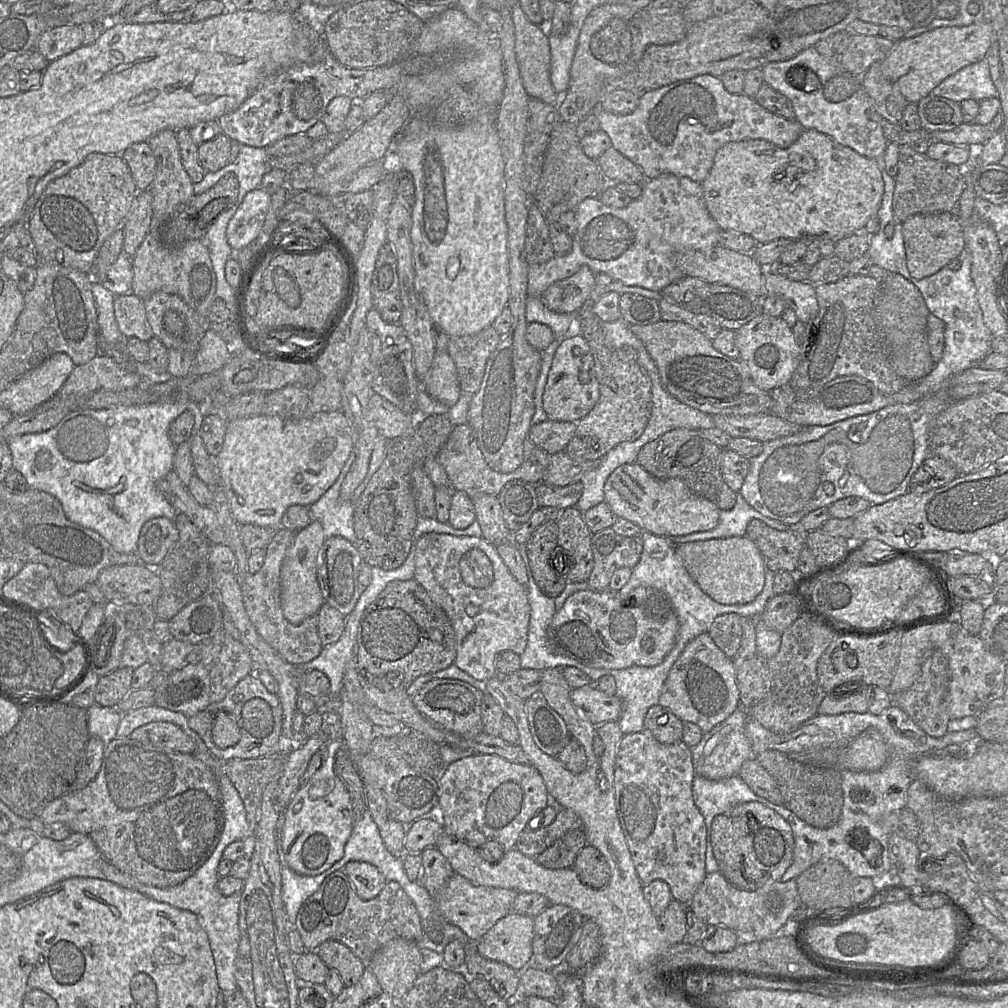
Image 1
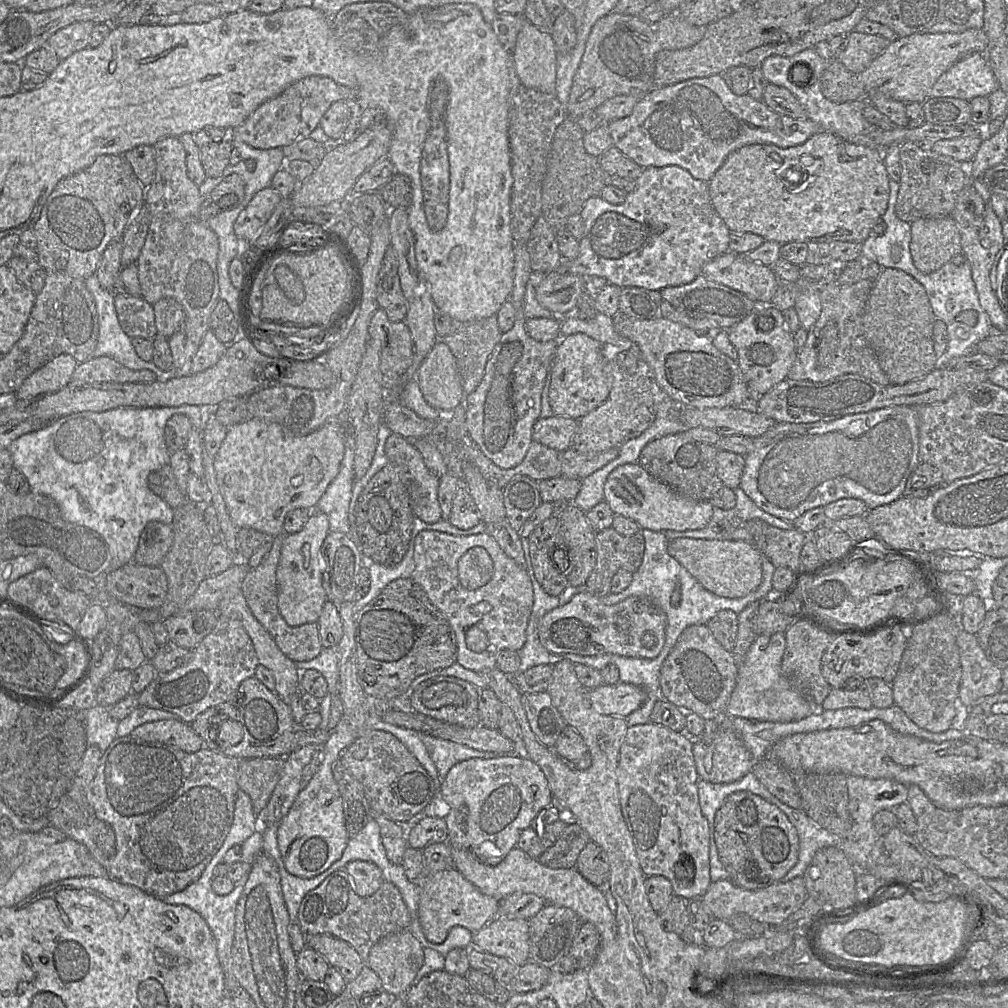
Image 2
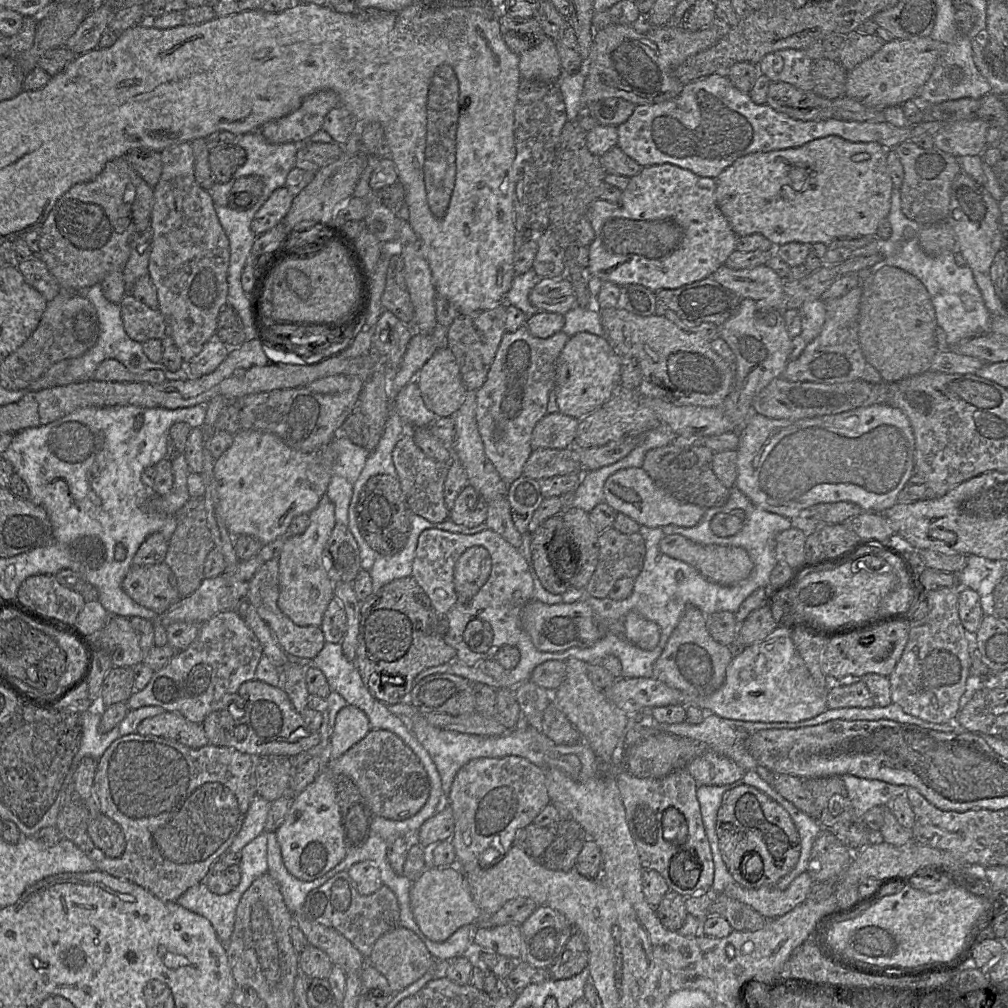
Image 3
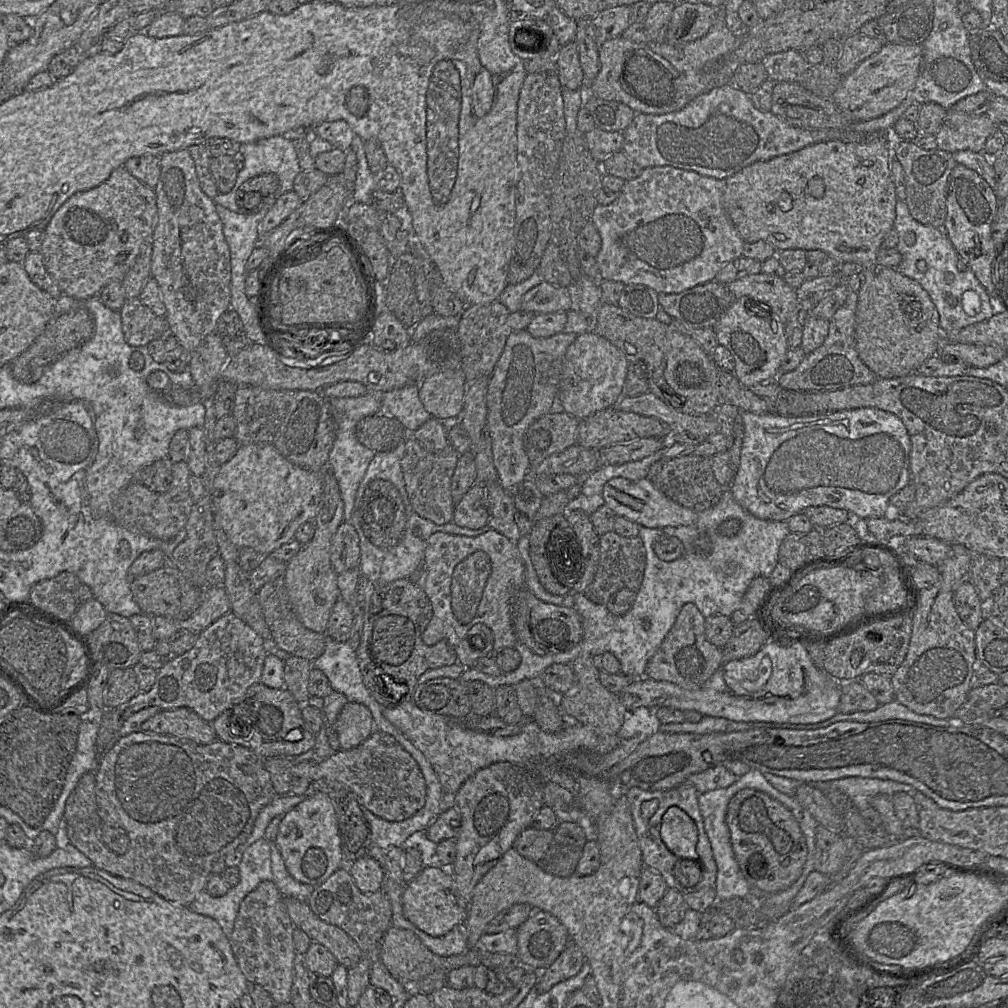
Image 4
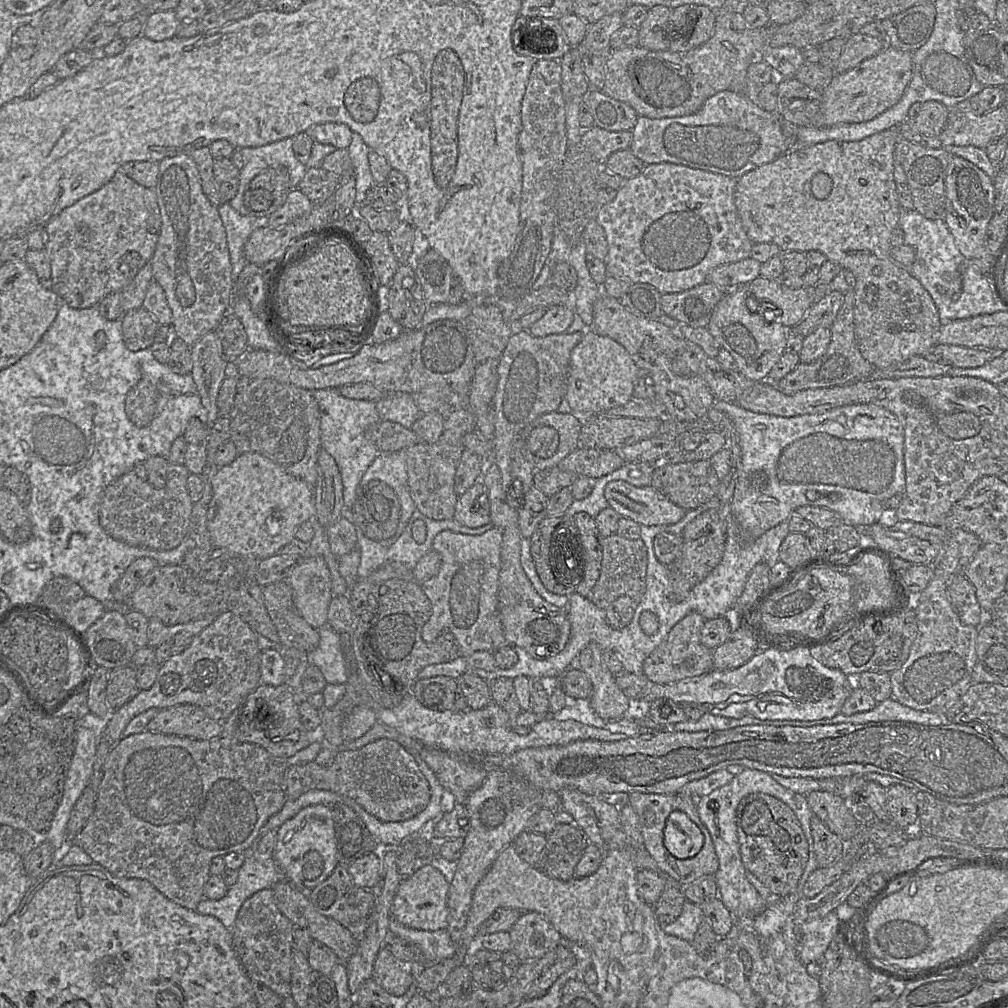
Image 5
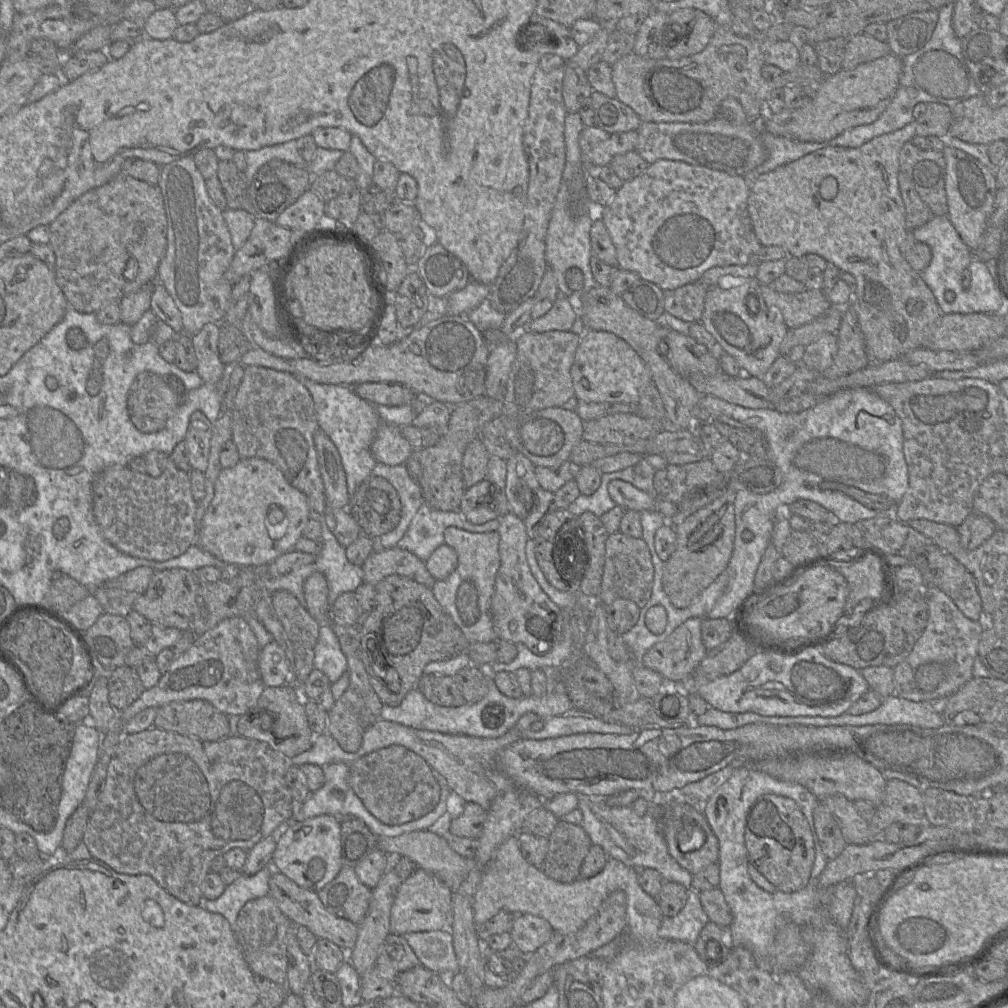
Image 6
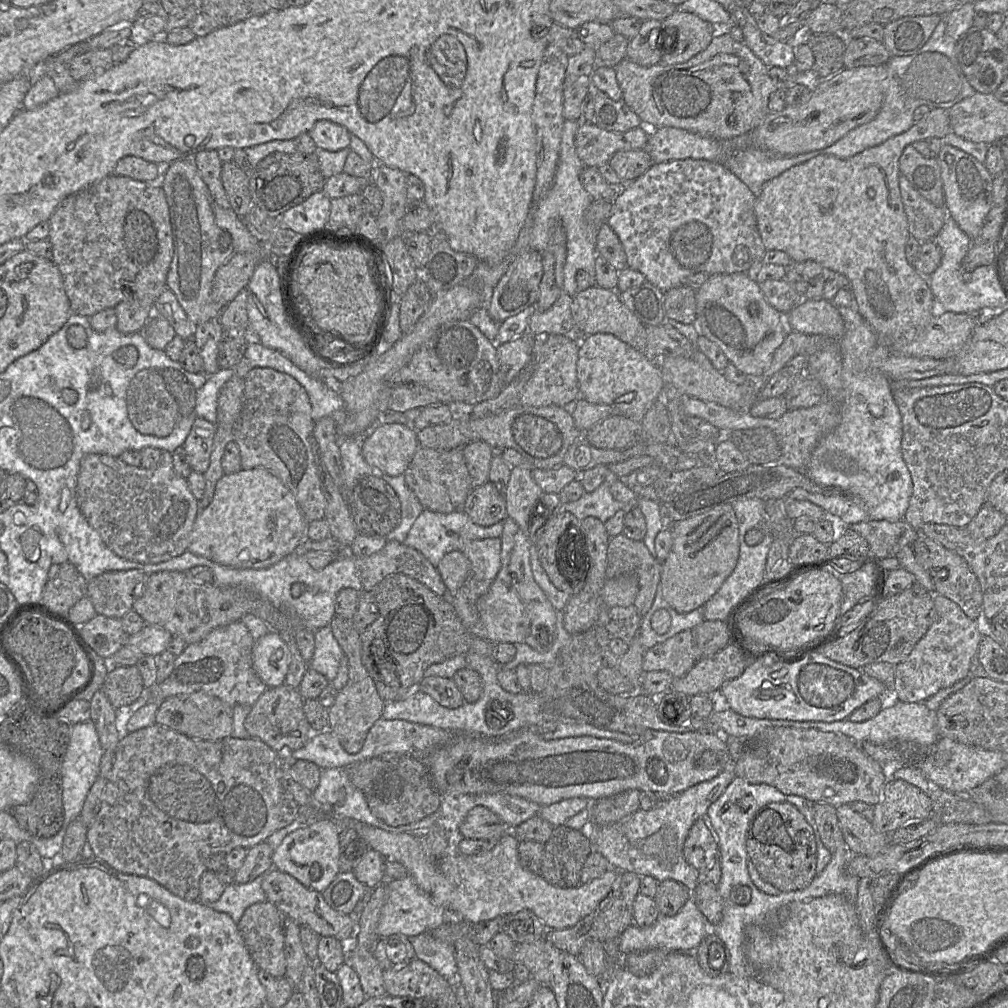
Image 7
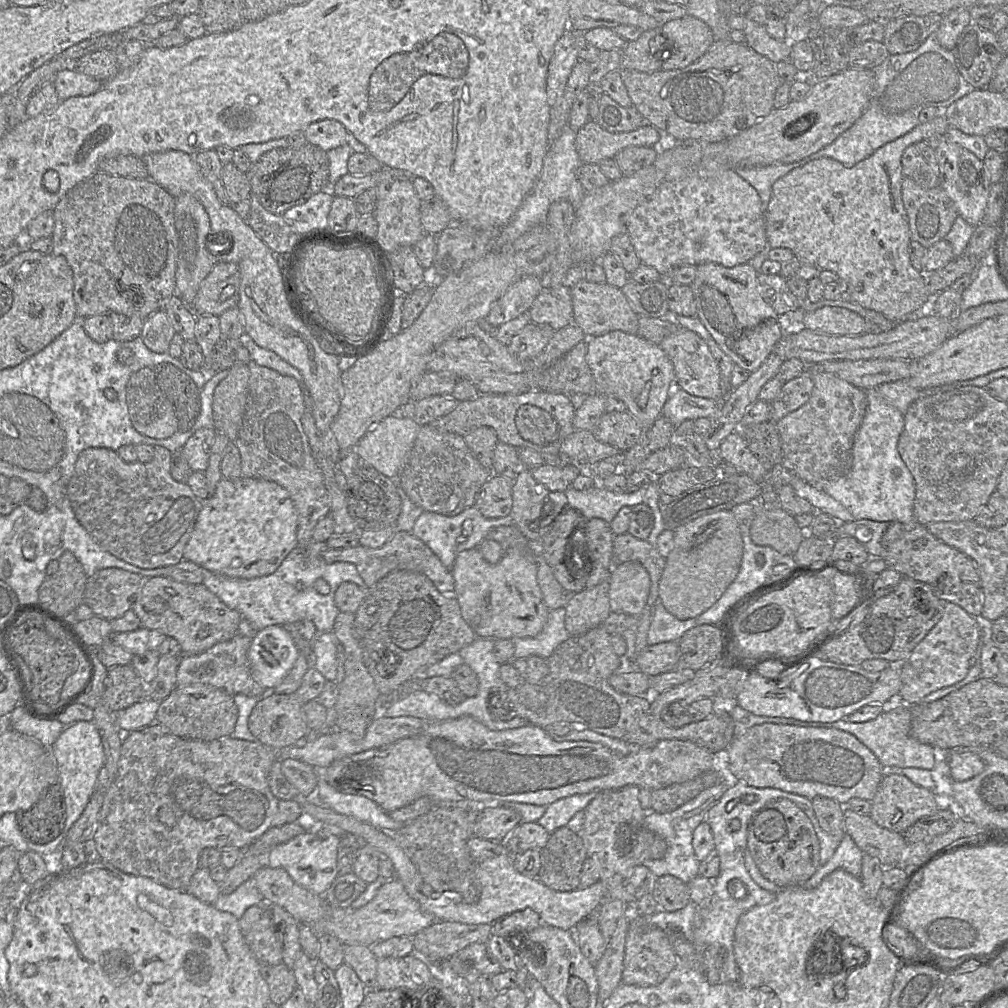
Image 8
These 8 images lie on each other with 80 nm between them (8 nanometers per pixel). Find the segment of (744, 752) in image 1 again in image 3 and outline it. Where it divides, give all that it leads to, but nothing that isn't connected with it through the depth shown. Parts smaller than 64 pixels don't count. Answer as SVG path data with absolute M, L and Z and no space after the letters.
M707 750L686 766L698 786L722 786L741 780L746 771L734 761Z

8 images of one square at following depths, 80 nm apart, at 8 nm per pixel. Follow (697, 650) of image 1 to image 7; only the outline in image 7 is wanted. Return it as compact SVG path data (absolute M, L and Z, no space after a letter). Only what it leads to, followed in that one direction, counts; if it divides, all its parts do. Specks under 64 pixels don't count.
M684 630L645 651L644 672L667 671L675 679L683 677L696 663L691 630Z

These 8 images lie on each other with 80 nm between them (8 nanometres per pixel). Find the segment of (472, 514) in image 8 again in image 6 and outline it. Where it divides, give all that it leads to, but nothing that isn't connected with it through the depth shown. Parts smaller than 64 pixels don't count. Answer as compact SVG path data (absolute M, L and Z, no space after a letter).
M423 504L396 547L407 550L426 562L438 547L445 544L444 532L448 527L457 527L471 533L486 533L498 531L499 526L498 519L475 525L460 511L443 512Z

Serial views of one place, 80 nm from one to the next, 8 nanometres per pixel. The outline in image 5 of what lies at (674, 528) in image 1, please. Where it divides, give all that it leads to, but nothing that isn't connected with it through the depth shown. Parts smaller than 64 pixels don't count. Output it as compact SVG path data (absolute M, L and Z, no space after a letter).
M613 480L605 487L605 498L609 507L613 508L621 517L634 520L639 525L673 525L686 514L686 510L670 501L652 485L636 487L622 480Z

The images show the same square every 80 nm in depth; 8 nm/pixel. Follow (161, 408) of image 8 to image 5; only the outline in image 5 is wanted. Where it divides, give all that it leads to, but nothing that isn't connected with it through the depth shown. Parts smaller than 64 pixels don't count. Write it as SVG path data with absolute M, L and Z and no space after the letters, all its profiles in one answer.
M140 379L127 394L125 411L129 420L138 427L149 425L157 415L159 393L177 392L164 383L152 384L149 379Z

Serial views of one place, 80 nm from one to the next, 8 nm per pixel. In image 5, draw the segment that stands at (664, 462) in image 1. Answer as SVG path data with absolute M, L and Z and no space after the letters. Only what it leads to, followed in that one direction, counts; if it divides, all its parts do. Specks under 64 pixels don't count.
M710 460L683 461L654 469L651 485L686 511L717 496L721 481Z

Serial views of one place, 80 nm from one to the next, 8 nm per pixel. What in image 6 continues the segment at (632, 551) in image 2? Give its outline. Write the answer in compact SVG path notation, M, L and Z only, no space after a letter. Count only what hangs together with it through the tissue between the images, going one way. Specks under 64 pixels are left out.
M620 531L610 534L606 540L605 564L597 598L604 608L617 598L630 598L640 609L644 608L652 594L653 580L654 567L645 541Z

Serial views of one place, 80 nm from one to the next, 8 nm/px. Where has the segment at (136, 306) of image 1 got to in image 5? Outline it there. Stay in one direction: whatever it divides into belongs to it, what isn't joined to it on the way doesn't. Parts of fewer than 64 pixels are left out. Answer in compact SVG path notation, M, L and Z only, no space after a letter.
M143 306L123 313L122 334L126 347L131 351L149 348L155 340L160 325Z

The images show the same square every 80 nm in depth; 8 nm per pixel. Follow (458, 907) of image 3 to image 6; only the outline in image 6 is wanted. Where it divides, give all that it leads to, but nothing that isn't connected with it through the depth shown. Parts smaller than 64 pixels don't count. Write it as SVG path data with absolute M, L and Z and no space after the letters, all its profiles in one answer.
M417 868L398 887L390 914L390 933L406 934L447 929L450 920L452 891L433 874Z

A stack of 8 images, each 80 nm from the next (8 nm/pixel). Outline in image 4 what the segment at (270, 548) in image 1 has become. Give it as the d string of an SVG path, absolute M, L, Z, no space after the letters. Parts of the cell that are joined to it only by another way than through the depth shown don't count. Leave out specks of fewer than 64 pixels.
M280 575L264 584L257 592L264 619L268 625L272 640L278 648L289 655L313 661L319 657L325 647L325 633L320 633L305 627L291 608L284 575Z

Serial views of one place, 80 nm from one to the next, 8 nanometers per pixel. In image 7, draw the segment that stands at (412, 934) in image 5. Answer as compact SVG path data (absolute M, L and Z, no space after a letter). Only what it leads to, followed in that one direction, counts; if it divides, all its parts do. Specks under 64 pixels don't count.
M429 932L408 938L417 959L427 963L452 987L461 983L452 942L436 939Z

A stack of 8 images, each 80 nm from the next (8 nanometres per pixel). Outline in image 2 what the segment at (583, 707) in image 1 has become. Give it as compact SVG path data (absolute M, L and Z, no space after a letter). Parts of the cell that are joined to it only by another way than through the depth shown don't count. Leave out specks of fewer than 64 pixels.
M622 682L602 684L587 690L593 708L603 715L625 718L646 700L646 693L641 687Z

